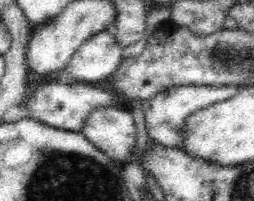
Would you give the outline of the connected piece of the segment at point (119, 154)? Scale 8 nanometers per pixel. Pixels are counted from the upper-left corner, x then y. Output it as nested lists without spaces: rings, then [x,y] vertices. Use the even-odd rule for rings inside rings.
[[[108,106],[93,109],[80,130],[91,144],[121,164],[135,150],[135,123],[132,111]]]

